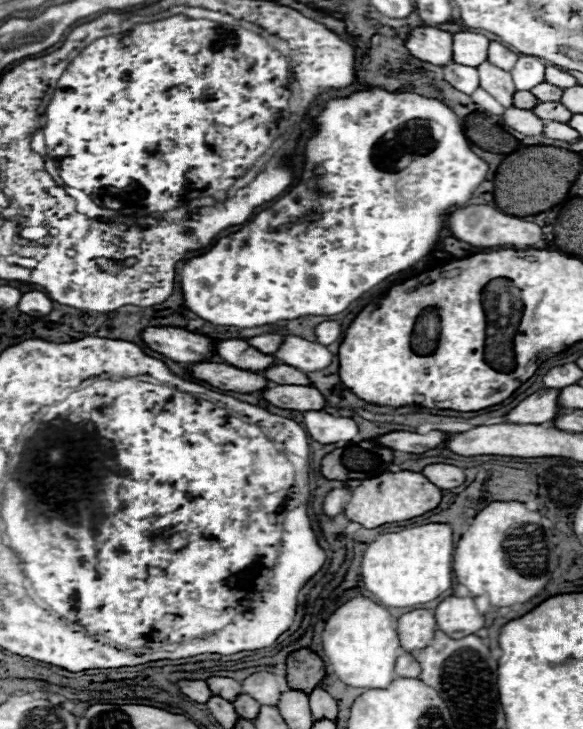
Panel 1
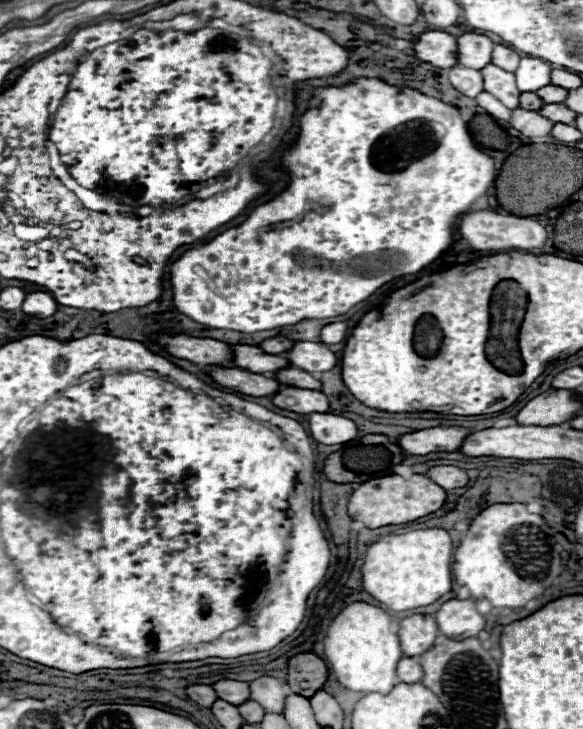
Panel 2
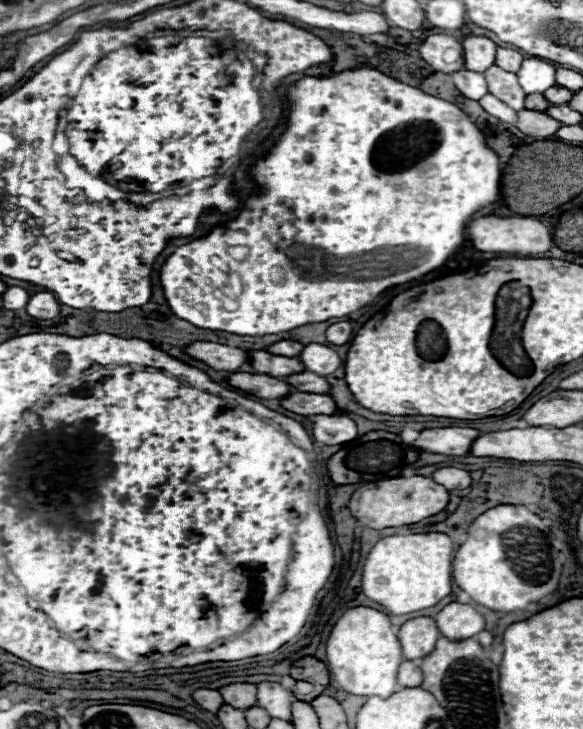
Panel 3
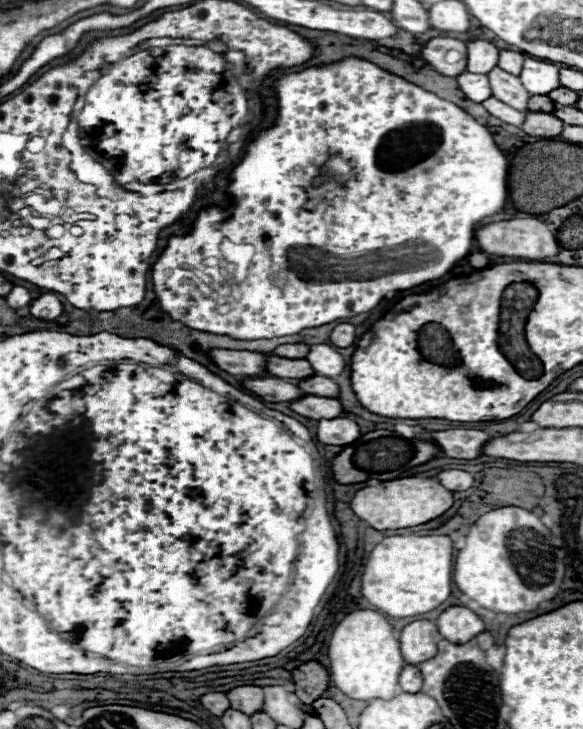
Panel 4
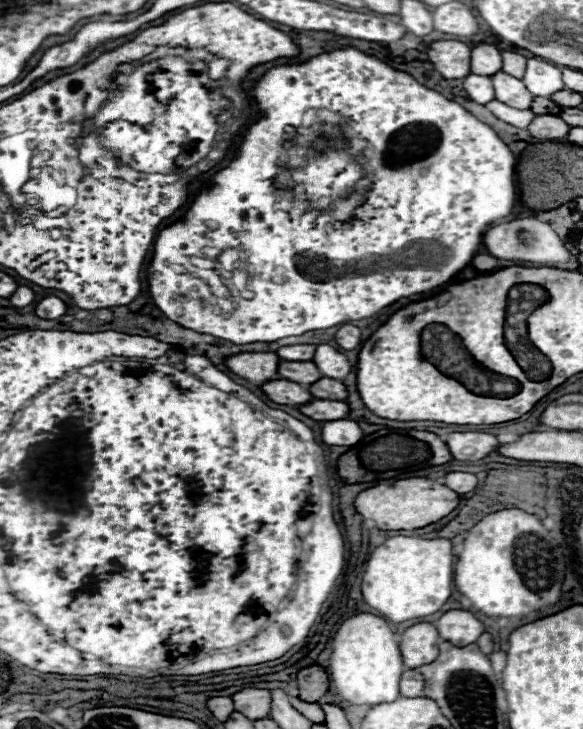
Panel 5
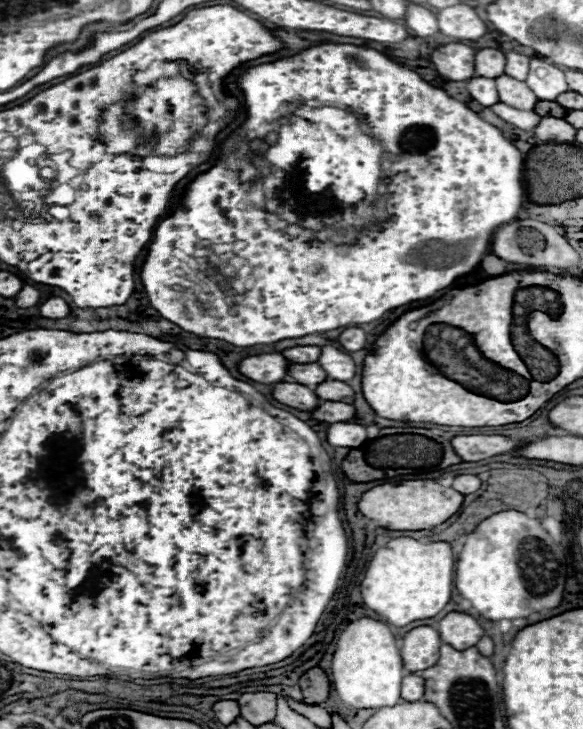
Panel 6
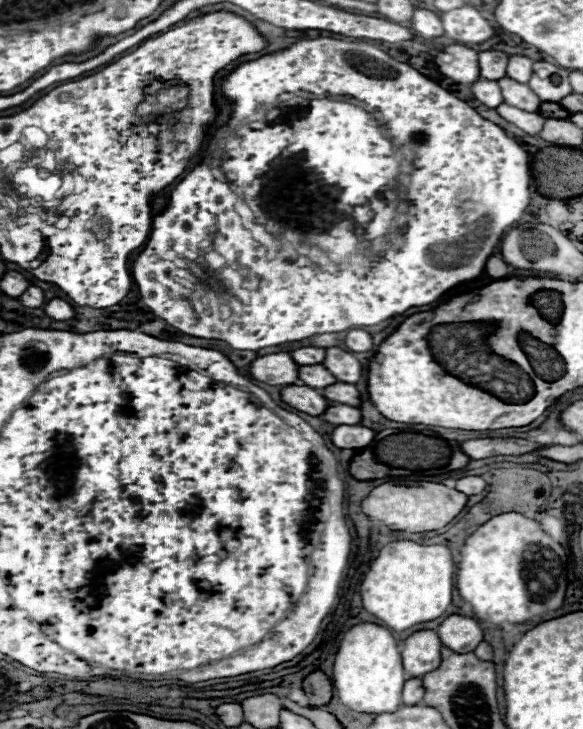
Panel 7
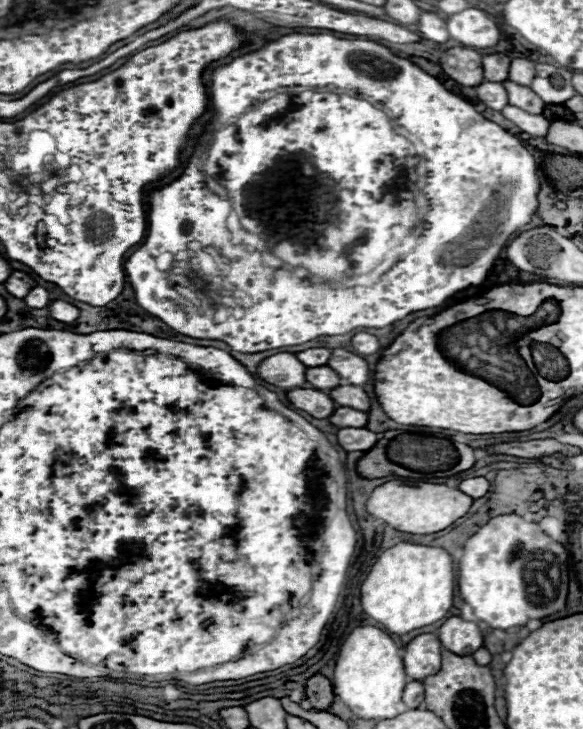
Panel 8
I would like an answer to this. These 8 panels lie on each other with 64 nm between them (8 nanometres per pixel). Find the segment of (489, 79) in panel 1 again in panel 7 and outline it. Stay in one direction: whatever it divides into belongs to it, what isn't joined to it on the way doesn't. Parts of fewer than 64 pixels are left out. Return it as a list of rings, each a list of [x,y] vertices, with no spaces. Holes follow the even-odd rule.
[[[502,78],[498,80],[498,86],[502,88],[502,96],[508,106],[516,106],[526,112],[538,112],[542,100],[526,84],[514,82],[512,78]]]

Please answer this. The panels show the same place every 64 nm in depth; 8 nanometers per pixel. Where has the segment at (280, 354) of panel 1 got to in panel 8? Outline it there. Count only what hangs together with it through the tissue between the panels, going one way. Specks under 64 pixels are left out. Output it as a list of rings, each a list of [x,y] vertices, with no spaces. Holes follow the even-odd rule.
[[[336,348],[332,350],[332,358],[328,360],[328,366],[348,384],[354,386],[364,386],[370,378],[370,368],[368,362],[360,354],[352,354],[348,350]]]

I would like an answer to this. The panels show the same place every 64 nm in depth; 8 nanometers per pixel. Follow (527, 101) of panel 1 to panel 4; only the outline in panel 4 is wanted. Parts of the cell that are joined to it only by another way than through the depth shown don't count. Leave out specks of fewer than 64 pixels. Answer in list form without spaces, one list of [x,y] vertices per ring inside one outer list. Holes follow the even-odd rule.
[[[530,96],[528,110],[530,112],[548,112],[548,114],[552,114],[552,110],[556,110],[556,106],[548,96]]]

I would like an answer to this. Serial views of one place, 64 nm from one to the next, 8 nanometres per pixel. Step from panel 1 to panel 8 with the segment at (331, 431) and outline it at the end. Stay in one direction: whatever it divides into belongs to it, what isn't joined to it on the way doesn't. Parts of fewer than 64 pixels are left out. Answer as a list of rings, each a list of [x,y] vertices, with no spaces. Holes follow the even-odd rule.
[[[340,428],[338,432],[338,444],[346,452],[366,452],[378,442],[378,434],[366,430],[366,428]]]

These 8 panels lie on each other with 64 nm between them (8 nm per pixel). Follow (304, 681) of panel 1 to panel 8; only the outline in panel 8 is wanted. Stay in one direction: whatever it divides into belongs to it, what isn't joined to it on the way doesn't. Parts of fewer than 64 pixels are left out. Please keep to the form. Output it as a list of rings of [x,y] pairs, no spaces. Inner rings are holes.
[[[322,674],[312,676],[306,682],[306,696],[312,702],[312,708],[316,710],[328,710],[334,702],[334,692],[332,692],[332,684],[328,678],[324,678]]]

